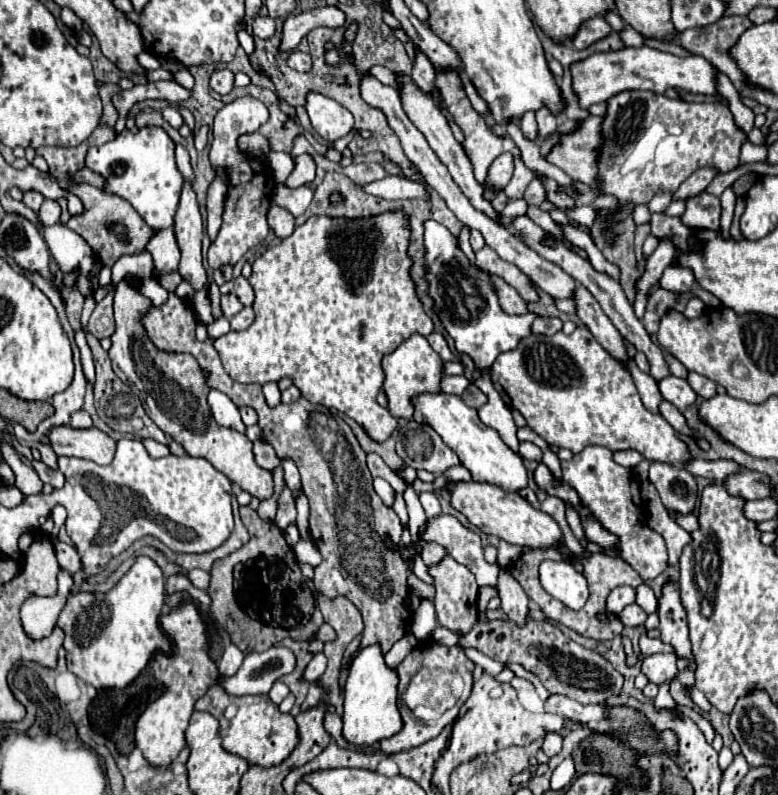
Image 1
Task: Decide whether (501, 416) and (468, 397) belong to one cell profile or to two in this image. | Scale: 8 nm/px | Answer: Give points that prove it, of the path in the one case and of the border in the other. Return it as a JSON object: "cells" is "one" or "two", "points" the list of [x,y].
{"cells":"two","points":[[472,381],[487,396],[487,402],[485,403],[485,405],[483,405],[483,407],[481,407],[478,410]]}

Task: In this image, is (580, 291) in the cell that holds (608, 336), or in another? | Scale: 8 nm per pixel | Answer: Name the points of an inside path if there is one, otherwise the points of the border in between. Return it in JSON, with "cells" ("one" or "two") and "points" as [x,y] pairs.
{"cells":"one","points":[[599,332],[588,319]]}

